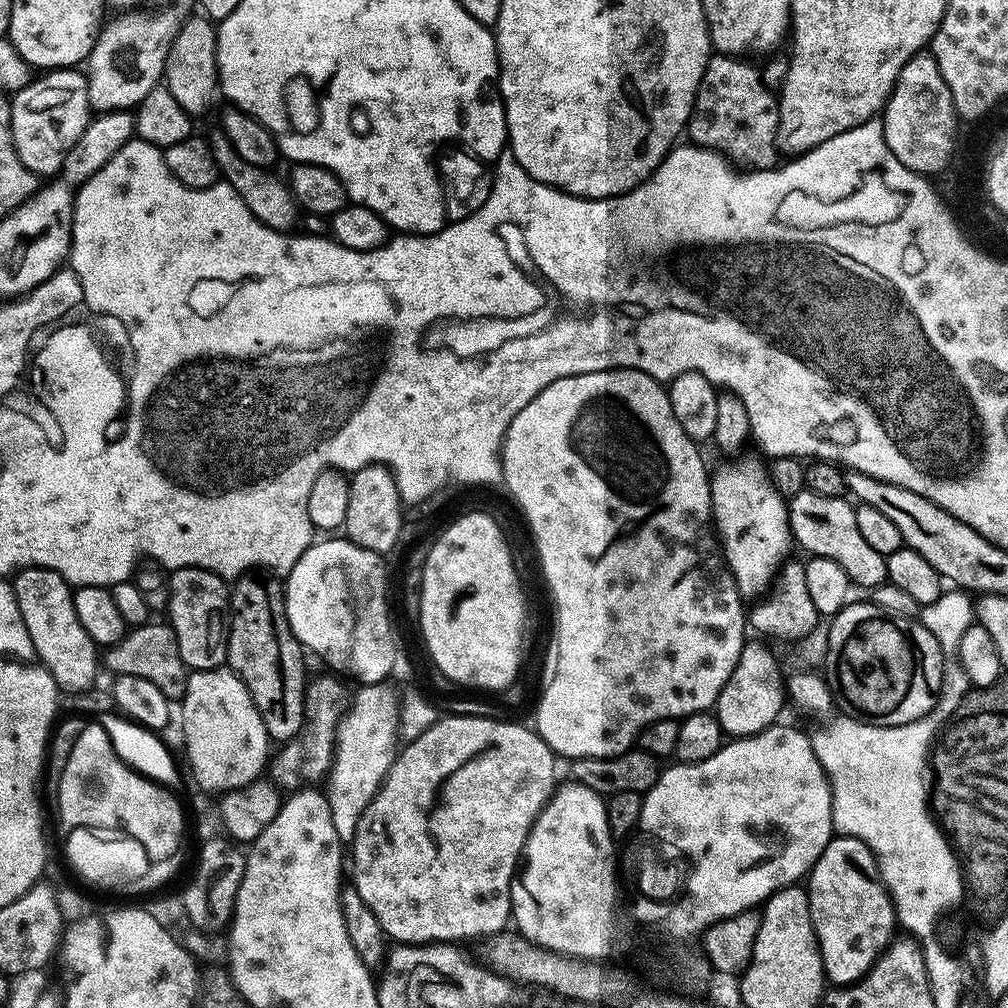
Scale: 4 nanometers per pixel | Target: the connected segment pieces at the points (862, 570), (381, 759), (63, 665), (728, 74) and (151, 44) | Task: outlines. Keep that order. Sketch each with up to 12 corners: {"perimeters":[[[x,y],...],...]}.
{"perimeters":[[[799,492],[793,541],[831,558],[857,589],[888,578],[886,558],[858,531],[851,499]],[[357,687],[326,795],[342,842],[396,760],[400,697]],[[22,568],[16,597],[36,656],[65,693],[96,680],[98,645],[54,570]],[[709,59],[686,136],[777,167],[780,105],[751,59]],[[128,10],[84,63],[95,113],[129,111],[163,79],[184,21]]]}

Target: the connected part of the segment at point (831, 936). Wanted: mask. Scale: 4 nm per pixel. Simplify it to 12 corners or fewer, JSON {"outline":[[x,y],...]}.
{"outline":[[833,835],[806,877],[827,983],[898,932],[870,846]]}

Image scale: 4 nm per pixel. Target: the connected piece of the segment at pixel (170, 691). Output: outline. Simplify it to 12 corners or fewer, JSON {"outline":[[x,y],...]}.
{"outline":[[167,622],[137,624],[103,653],[116,676],[183,701],[190,669]]}

